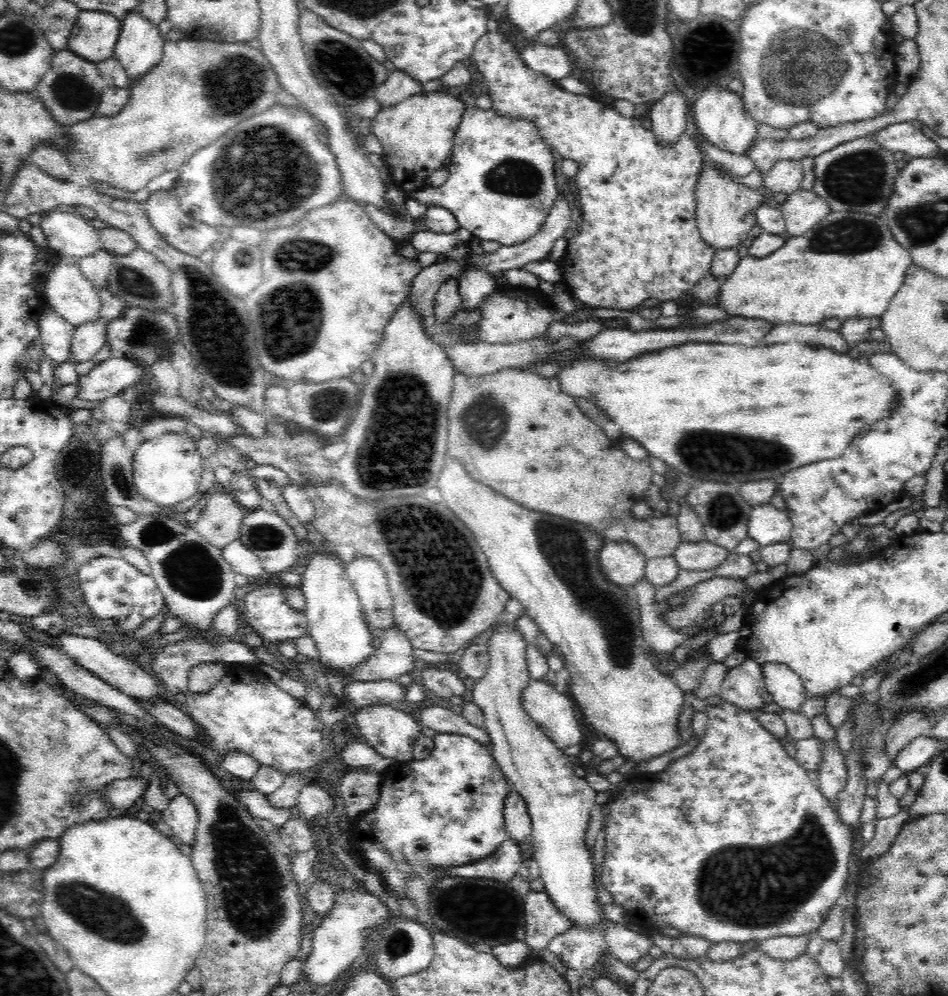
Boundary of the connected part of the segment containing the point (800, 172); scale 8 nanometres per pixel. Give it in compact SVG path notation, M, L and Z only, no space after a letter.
M785 159L776 162L776 165L763 176L763 185L776 194L790 195L802 189L804 170L801 160Z

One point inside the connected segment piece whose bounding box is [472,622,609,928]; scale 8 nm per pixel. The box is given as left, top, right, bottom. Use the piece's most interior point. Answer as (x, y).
(559, 803)

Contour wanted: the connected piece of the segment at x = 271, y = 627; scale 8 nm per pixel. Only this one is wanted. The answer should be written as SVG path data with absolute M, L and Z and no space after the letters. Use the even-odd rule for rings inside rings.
M264 585L248 592L241 606L244 622L251 626L262 639L266 638L277 647L285 641L295 641L309 634L305 612L290 608L282 592L282 587L278 585Z

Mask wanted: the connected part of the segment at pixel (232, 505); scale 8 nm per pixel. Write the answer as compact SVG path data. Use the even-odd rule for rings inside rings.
M224 490L216 491L206 499L207 505L192 527L206 542L224 549L231 542L239 540L241 524L247 511Z

